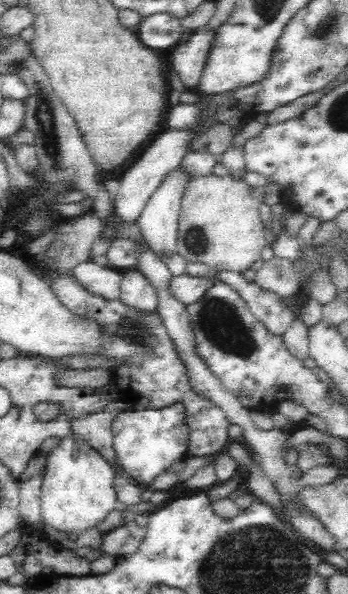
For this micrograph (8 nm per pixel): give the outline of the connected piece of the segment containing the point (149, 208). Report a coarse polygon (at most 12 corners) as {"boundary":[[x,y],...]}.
{"boundary":[[166,173],[136,224],[157,255],[177,252],[182,196],[195,175]]}

